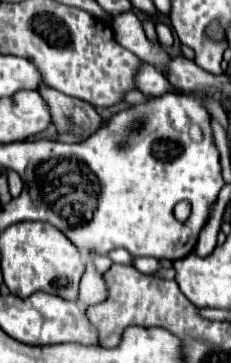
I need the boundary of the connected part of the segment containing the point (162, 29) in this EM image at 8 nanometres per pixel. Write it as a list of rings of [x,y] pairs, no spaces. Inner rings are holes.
[[[156,23],[156,33],[158,33],[158,41],[162,45],[172,45],[174,43],[174,35],[172,35],[172,29],[166,25],[166,23]]]

